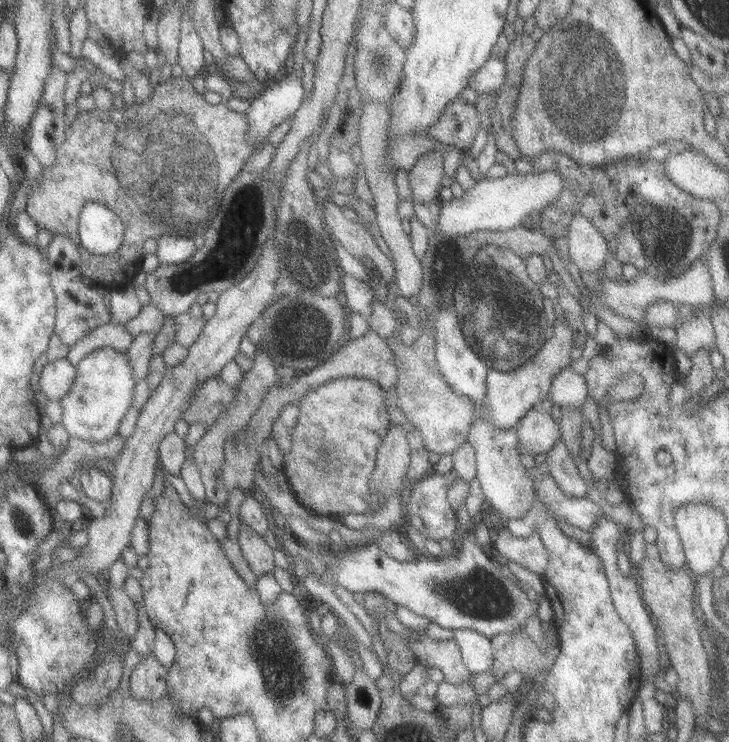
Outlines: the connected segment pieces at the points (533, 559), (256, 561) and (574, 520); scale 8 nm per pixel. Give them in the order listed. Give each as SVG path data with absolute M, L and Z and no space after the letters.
M504 527L495 533L491 545L496 559L515 562L524 572L543 574L548 561L547 551L536 534L523 539Z
M239 522L236 541L242 557L256 579L272 572L274 566L272 552L263 537Z
M543 472L534 483L534 498L544 506L546 513L557 522L588 533L599 517L605 516L599 507L586 497L566 497L553 479Z

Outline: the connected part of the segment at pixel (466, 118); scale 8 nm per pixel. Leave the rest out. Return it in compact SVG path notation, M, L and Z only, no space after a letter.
M455 99L446 106L438 121L426 128L423 134L452 148L468 149L473 142L479 121L475 110L473 104L468 105Z

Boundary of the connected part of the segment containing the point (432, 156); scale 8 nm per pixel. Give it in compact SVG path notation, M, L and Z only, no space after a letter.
M428 152L410 168L406 174L411 192L409 199L413 205L436 202L441 187L441 178L444 176L442 157L438 152Z

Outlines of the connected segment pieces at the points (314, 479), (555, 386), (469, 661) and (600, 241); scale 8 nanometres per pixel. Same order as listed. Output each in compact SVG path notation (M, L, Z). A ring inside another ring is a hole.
M334 378L322 385L316 386L313 390L308 390L298 400L296 405L298 406L298 415L290 434L290 445L288 446L288 451L285 451L284 453L281 452L283 458L283 467L281 470L283 475L285 475L286 481L290 485L289 488L291 488L291 494L295 495L299 504L310 508L315 514L321 516L335 518L344 514L373 514L379 506L376 506L376 502L374 502L372 496L370 496L368 480L371 478L373 470L375 470L375 457L379 443L382 441L383 436L385 436L385 433L390 426L384 406L383 389L376 382L371 382L363 378Z
M565 367L551 379L546 398L559 407L570 406L580 410L586 399L586 392L583 376Z
M467 628L452 631L452 639L459 649L461 663L470 675L478 676L490 671L493 664L490 639Z
M573 215L564 236L569 250L568 260L578 272L597 273L604 268L607 244L593 224L583 215Z

